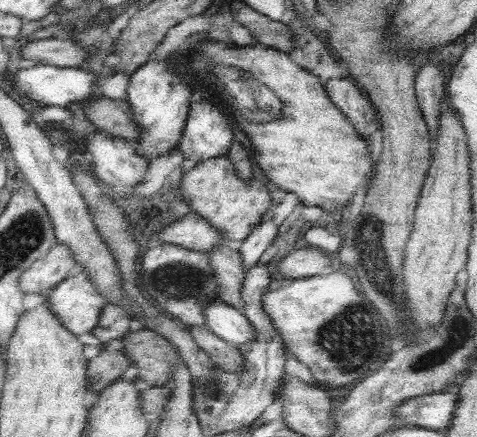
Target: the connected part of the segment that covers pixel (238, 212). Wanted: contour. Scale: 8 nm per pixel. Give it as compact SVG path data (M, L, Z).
M233 140L229 152L223 156L209 158L209 160L197 163L191 170L181 175L178 184L180 199L187 204L191 211L205 219L220 234L220 238L224 242L233 241L237 243L243 241L259 222L260 216L270 206L269 191L265 185L252 180L251 160L247 148Z

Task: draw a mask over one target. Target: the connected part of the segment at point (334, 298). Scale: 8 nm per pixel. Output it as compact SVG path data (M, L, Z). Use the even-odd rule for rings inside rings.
M329 272L323 276L313 275L307 278L290 280L278 289L267 291L261 299L261 304L269 321L275 327L275 333L283 343L285 356L289 355L297 363L309 369L309 373L317 382L327 386L352 386L363 377L370 374L371 364L377 360L381 350L381 326L379 314L365 302L343 272Z

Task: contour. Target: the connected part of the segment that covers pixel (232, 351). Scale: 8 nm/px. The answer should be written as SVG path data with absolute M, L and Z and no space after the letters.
M191 326L186 329L193 343L205 352L214 367L229 374L239 374L243 370L243 357L237 348L209 334L204 326Z

